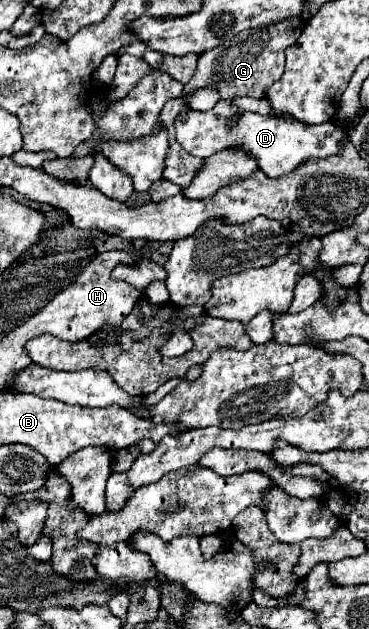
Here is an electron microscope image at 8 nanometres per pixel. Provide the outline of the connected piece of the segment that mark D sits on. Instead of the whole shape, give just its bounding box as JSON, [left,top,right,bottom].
[175,99,345,179]

